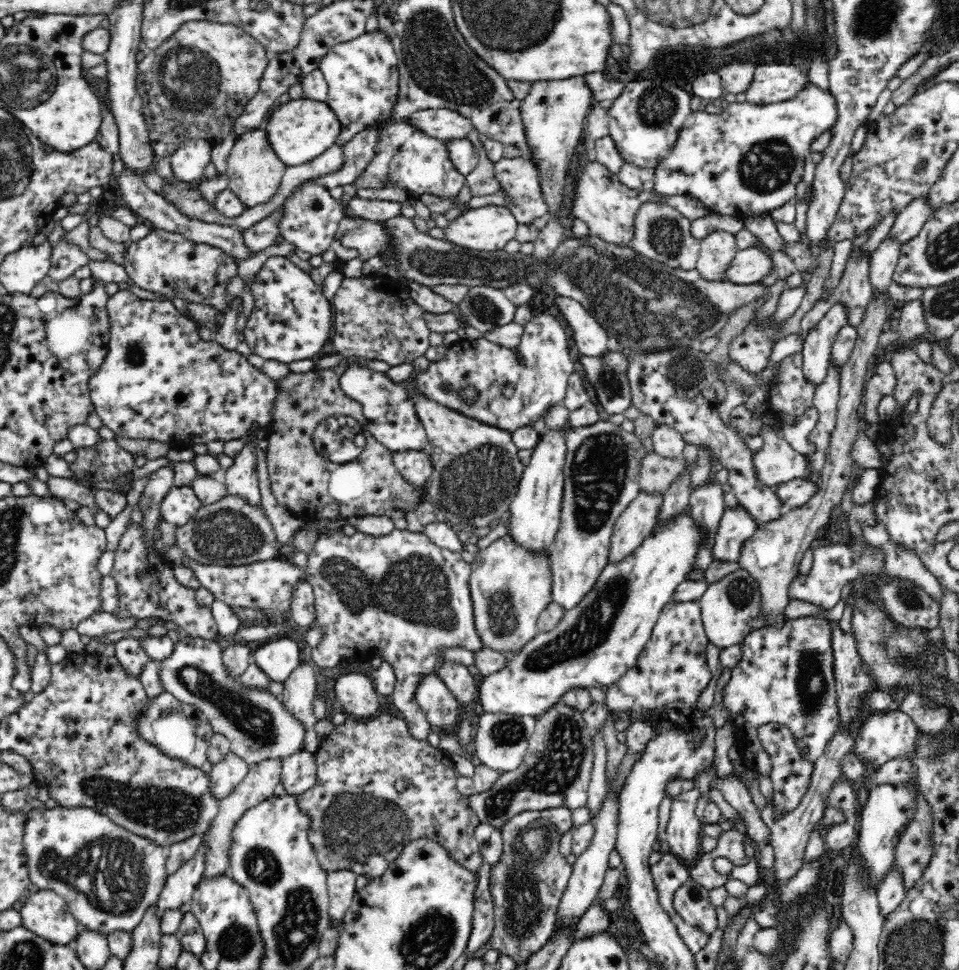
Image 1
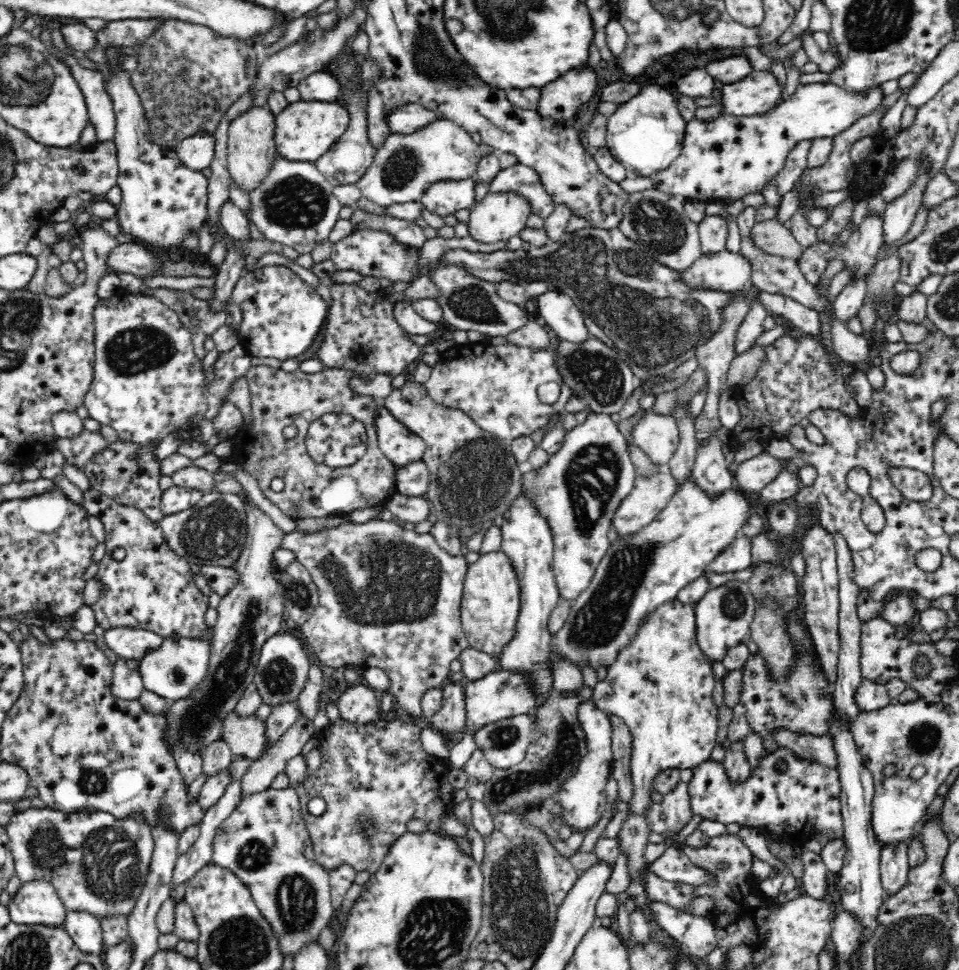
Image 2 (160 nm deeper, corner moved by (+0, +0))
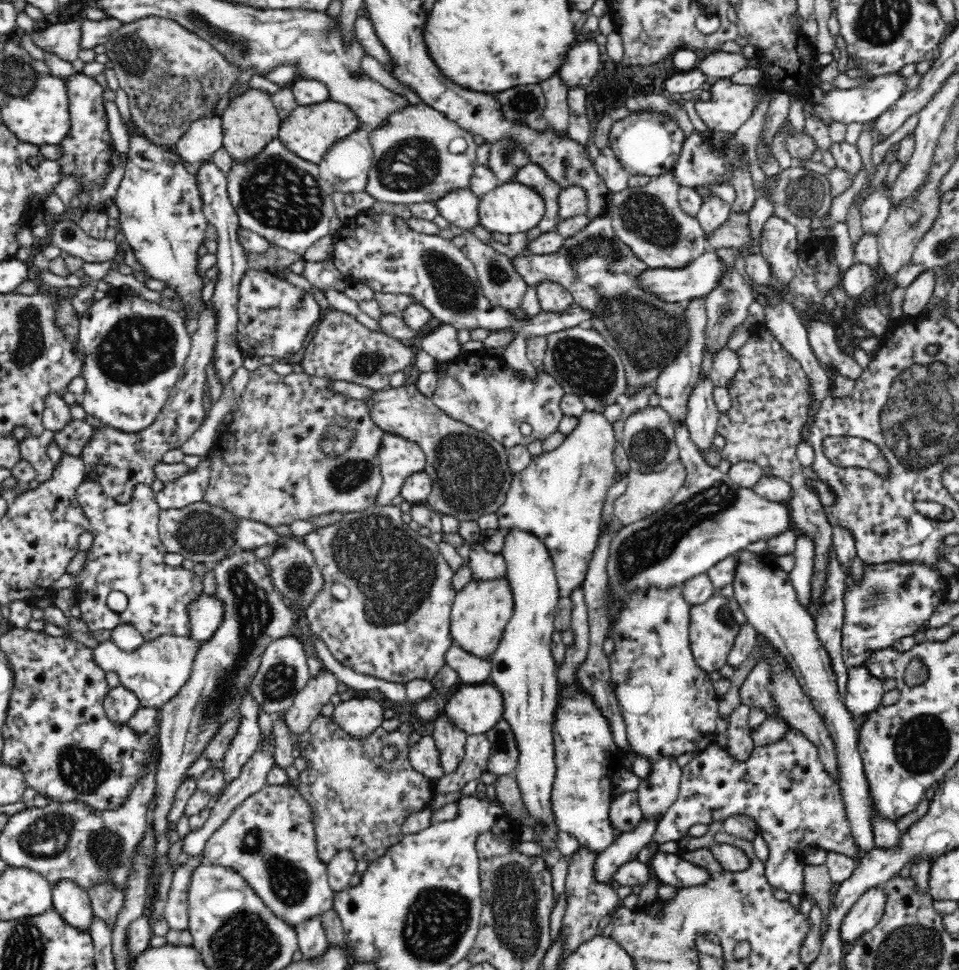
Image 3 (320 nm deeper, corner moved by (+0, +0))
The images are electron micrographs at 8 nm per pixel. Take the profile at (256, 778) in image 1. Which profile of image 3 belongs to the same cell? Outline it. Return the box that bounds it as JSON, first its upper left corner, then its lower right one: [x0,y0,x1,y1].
[285,667,344,738]

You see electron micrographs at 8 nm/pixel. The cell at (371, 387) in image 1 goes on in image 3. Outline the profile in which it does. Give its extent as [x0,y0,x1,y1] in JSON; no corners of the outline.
[375,434,426,506]

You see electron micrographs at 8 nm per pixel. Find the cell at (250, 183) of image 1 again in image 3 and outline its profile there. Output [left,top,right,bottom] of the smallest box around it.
[221,88,281,162]

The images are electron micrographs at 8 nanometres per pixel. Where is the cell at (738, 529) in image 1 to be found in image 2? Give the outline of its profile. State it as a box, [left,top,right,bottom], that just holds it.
[707,534,751,574]

